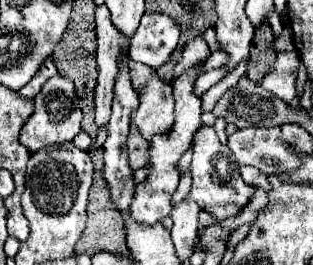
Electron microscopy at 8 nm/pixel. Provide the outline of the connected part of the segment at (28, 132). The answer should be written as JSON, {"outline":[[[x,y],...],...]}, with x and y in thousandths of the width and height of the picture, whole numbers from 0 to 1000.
{"outline":[[[169,287],[157,294],[131,347],[105,370],[112,415],[93,438],[93,453],[67,483],[67,543],[86,551],[99,574],[118,574],[144,551],[176,551],[233,528],[233,513],[252,506],[259,491],[259,408],[252,408],[252,370],[240,355],[240,325],[220,294],[201,287]]]}

